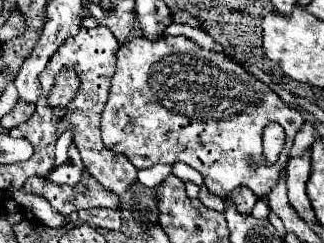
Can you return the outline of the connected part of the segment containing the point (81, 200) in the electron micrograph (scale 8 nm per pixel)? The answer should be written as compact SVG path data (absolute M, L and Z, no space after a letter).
M83 169L83 177L77 185L51 185L43 177L30 177L23 186L27 193L43 195L61 215L71 215L81 209L93 209L93 207L119 207L119 197L101 187L93 175L89 175L87 169Z

